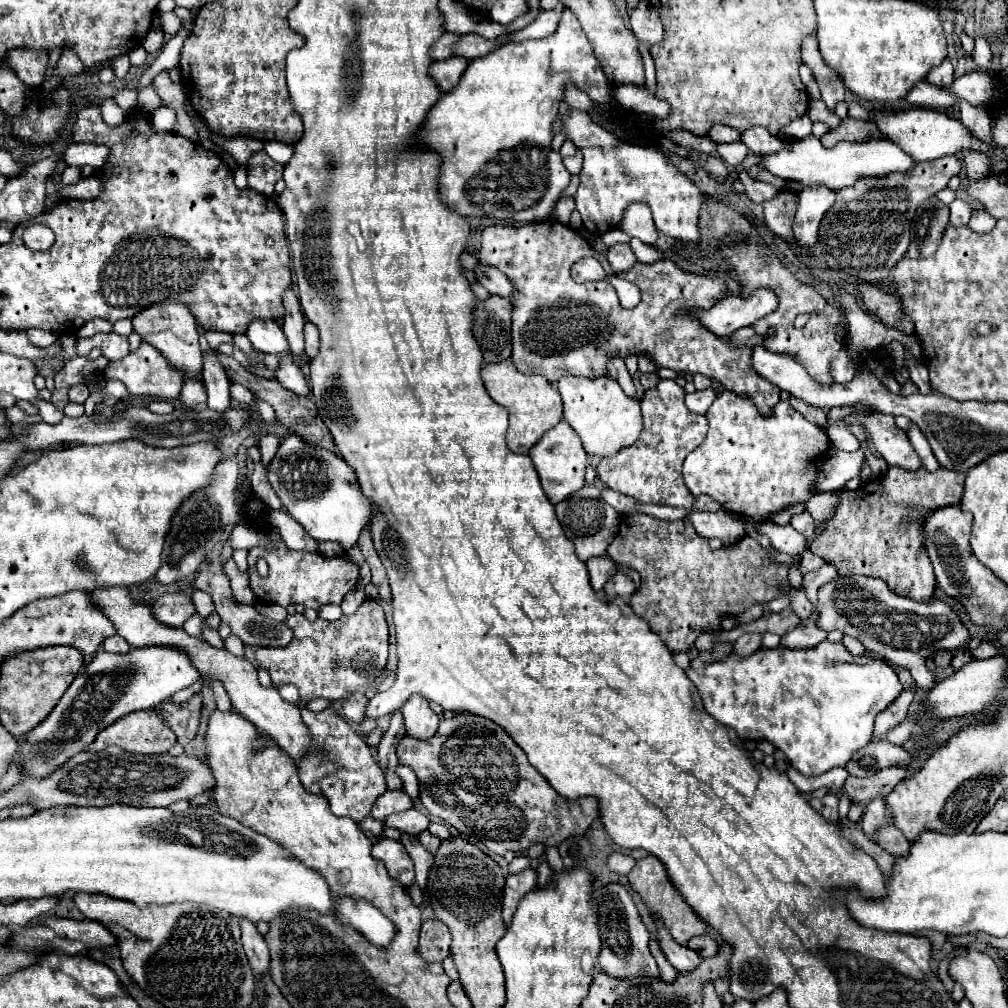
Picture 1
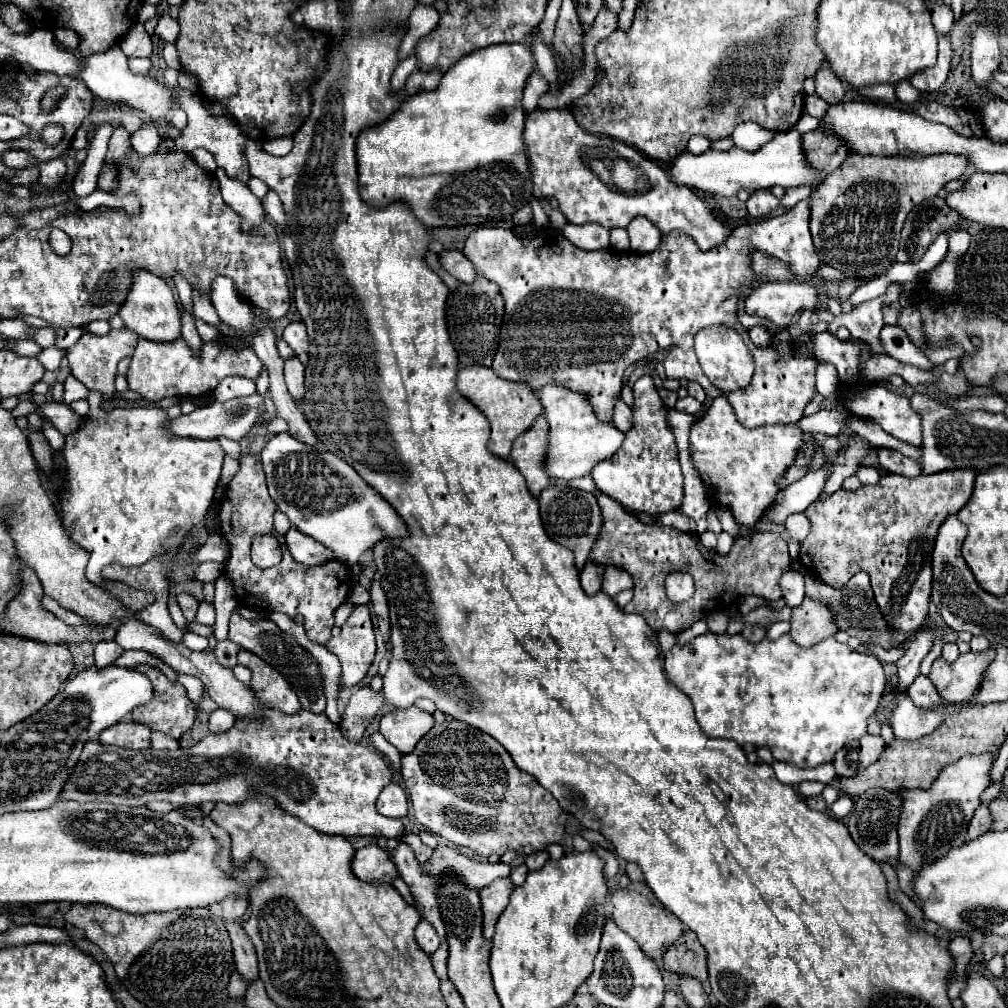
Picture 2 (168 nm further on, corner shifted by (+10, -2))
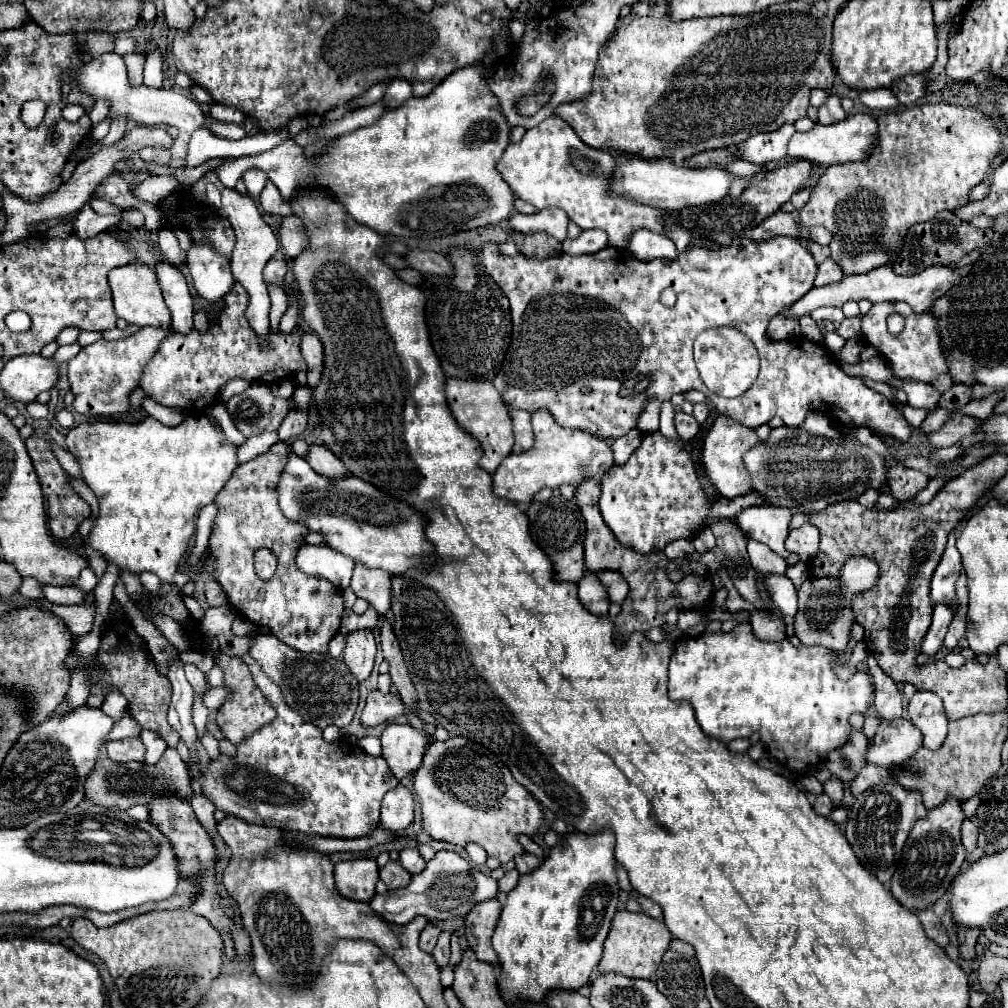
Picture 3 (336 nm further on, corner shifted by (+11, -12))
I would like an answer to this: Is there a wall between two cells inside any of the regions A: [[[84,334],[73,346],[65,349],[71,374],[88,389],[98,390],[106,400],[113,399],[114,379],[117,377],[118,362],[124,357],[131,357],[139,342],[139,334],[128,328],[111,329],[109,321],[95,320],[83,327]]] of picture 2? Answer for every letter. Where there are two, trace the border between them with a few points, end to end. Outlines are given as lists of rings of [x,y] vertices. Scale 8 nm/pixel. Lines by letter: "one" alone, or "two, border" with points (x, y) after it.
A: two, border (110, 328), (108, 333), (102, 335), (89, 332), (84, 333)

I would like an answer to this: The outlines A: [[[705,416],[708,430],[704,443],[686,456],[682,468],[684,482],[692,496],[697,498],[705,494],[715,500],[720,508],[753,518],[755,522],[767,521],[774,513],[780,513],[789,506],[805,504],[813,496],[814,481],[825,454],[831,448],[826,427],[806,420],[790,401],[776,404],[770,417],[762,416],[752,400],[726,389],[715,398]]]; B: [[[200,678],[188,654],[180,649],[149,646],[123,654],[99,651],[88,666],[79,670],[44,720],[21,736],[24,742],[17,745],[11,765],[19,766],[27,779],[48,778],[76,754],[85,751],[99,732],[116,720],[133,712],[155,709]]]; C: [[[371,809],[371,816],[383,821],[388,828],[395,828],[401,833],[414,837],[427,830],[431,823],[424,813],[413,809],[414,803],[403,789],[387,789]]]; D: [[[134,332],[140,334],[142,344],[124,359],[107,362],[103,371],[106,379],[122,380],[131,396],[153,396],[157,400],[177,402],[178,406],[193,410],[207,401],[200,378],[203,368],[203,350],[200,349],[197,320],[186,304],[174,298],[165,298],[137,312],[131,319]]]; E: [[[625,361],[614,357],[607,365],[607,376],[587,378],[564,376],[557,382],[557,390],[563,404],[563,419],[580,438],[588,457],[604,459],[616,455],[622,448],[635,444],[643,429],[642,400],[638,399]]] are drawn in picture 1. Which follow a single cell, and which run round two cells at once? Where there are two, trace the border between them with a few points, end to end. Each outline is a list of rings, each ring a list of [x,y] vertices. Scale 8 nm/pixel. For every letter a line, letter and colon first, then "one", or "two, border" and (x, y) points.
A: one
B: one
C: two, border (412, 809), (408, 808), (391, 813), (382, 820)
D: two, border (142, 341), (147, 341), (155, 347), (184, 375), (183, 385), (177, 402)
E: two, border (607, 375), (620, 386), (626, 395), (637, 399)

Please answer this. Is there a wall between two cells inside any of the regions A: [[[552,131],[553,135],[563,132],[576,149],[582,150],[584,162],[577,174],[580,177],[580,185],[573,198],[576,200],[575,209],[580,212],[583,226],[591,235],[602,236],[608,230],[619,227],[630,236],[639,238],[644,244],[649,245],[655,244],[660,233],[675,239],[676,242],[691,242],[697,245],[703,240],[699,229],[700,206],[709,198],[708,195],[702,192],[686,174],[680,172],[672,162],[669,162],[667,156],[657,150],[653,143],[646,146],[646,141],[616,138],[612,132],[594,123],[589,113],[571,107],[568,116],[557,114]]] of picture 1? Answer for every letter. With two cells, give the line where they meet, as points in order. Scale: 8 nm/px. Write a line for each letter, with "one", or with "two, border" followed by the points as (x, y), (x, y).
A: two, border (619, 227), (624, 211), (633, 202), (643, 202), (652, 213), (655, 228), (659, 233)

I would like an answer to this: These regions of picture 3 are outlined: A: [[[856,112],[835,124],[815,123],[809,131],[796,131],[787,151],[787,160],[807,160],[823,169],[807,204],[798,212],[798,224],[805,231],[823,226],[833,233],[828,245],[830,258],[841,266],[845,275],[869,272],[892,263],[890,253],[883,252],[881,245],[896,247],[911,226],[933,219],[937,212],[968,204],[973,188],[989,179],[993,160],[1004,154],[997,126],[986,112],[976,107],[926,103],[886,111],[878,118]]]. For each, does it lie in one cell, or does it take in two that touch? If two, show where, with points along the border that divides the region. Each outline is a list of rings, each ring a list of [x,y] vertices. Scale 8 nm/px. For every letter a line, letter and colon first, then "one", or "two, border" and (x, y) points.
A: two, border (876, 118), (877, 141), (865, 158), (834, 163), (822, 168)

